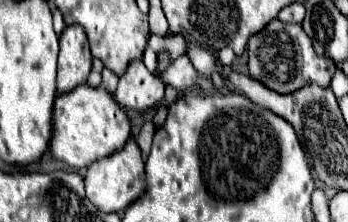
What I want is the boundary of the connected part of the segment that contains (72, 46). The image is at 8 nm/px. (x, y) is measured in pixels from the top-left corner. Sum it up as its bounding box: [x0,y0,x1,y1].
[57,24,91,92]

